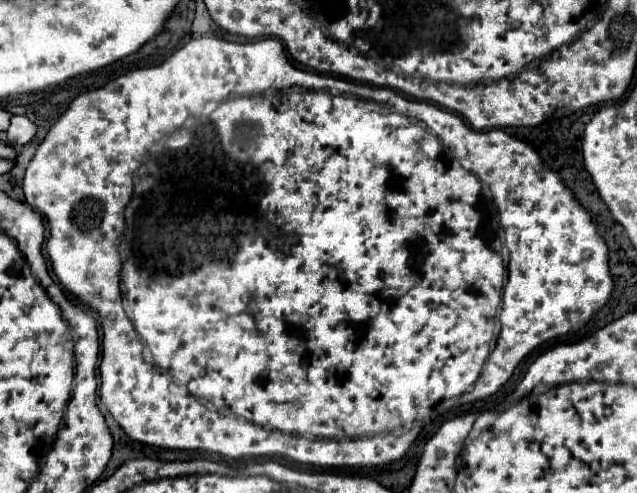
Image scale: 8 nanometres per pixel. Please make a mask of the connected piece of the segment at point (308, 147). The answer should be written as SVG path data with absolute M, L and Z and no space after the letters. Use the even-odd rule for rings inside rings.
M202 36L202 38L196 38L196 40L192 40L192 42L188 42L188 44L186 44L186 46L184 46L184 48L180 48L180 50L178 50L178 52L174 52L174 54L172 54L172 56L170 56L170 58L168 58L168 60L166 60L166 62L162 62L162 64L160 64L160 66L152 66L152 68L135 68L135 69L133 69L133 70L130 70L130 71L129 71L129 72L127 72L127 73L126 73L126 74L122 74L122 76L118 76L118 78L116 78L116 79L114 79L114 80L112 80L112 82L108 82L108 84L106 84L106 86L102 86L102 87L100 87L100 88L98 88L98 90L92 90L92 91L89 91L89 92L86 92L86 93L82 93L82 94L80 94L80 95L79 95L79 96L77 96L77 97L76 97L76 98L74 98L74 102L72 102L72 104L70 104L70 106L68 106L68 110L66 110L66 112L64 112L64 114L62 114L62 116L60 116L60 120L58 120L58 122L56 122L56 124L54 124L54 126L52 126L52 128L50 128L50 130L48 130L48 134L46 134L46 138L44 138L44 140L42 140L42 144L40 144L40 146L38 146L38 150L36 150L36 154L34 154L34 158L32 158L32 160L30 160L30 164L28 164L28 168L26 168L26 176L24 176L24 184L22 184L22 190L24 190L24 196L26 196L26 202L28 202L28 204L30 204L30 206L32 206L32 208L34 208L34 210L40 210L40 212L42 212L42 214L44 214L44 216L46 216L46 218L48 218L48 224L50 224L50 238L48 238L48 242L46 242L46 248L48 248L48 254L50 254L50 260L52 260L52 268L54 268L54 274L56 274L56 276L58 276L58 280L60 280L60 282L62 282L62 286L64 286L64 288L66 288L66 290L68 290L68 292L72 292L72 296L73 296L73 297L74 297L74 298L75 298L75 299L77 299L77 298L78 298L78 300L82 300L82 302L84 302L84 304L88 304L88 306L92 306L92 308L94 308L94 310L98 310L98 314L99 314L99 321L100 321L100 327L101 327L101 328L102 328L102 332L104 332L104 338L102 338L102 362L100 362L100 378L102 378L102 386L100 386L100 400L102 400L102 404L106 404L106 408L108 408L108 410L110 410L110 414L112 414L112 416L114 416L114 420L116 420L116 422L118 422L118 424L120 424L120 426L122 426L122 428L124 428L124 432L126 432L126 434L128 434L128 436L130 436L130 438L134 438L134 440L138 440L138 442L144 442L144 444L152 444L152 446L162 446L162 448L178 448L178 450L208 450L208 452L218 452L218 454L222 454L222 456L228 456L228 458L244 458L244 456L272 456L272 454L280 454L280 456L288 456L288 458L292 458L292 460L296 460L296 462L302 462L302 464L314 464L314 466L380 466L380 464L388 464L388 462L392 462L392 460L398 460L398 458L402 458L402 456L404 456L404 454L406 454L406 450L408 450L408 448L410 448L410 444L412 444L412 442L414 442L414 438L416 438L416 436L418 436L418 434L419 434L419 433L420 433L420 432L421 432L421 430L422 430L422 429L423 429L423 427L424 427L424 426L425 426L425 425L426 425L426 424L428 424L428 423L430 423L430 422L431 422L431 421L432 421L432 420L433 420L433 419L435 419L435 417L436 417L436 416L438 416L438 415L441 415L441 413L442 413L442 414L443 414L443 413L445 413L445 412L446 412L446 411L447 411L447 410L446 410L446 408L443 408L443 406L444 406L444 405L446 405L446 404L447 404L447 402L448 402L448 398L454 398L454 396L460 396L460 394L462 394L462 396L460 396L460 397L459 397L459 400L460 400L460 402L461 402L461 403L469 403L469 402L474 402L474 400L482 400L482 398L486 398L486 396L490 396L490 394L494 394L494 392L496 392L496 390L498 390L498 388L500 388L500 386L502 386L502 384L504 384L504 382L506 382L506 380L508 380L508 378L510 378L510 376L512 376L512 372L514 372L514 368L516 368L516 366L518 366L518 364L520 364L520 360L522 360L522 358L524 358L524 356L528 356L528 354L530 354L530 352L532 352L532 350L534 350L534 348L536 348L536 346L540 346L540 344L544 344L544 342L548 342L548 340L552 340L552 338L558 338L558 336L566 336L566 334L568 334L568 332L576 332L576 330L580 330L580 328L582 328L582 326L584 326L584 324L586 324L586 322L588 322L588 320L590 320L590 318L592 318L592 314L594 314L594 312L598 312L598 310L600 310L600 308L602 308L602 306L604 306L604 304L606 304L606 302L608 302L608 298L610 298L610 292L612 292L612 278L610 278L610 270L608 270L608 248L606 248L606 244L604 244L604 240L602 240L602 238L600 238L600 236L598 236L598 232L596 232L596 226L594 226L594 224L592 224L592 218L590 218L590 214L588 214L588 212L586 212L586 210L584 210L584 208L582 208L582 206L580 206L580 204L578 204L578 202L576 202L576 200L574 200L574 196L572 196L572 192L570 192L570 190L568 190L568 188L566 188L566 186L564 186L564 182L562 182L562 180L560 180L560 176L558 176L558 174L556 174L556 172L550 172L550 170L548 170L548 168L544 168L544 164L540 164L540 156L538 156L538 154L536 154L536 152L534 152L534 150L532 150L532 148L530 148L530 146L528 146L528 144L524 144L524 142L520 142L520 140L516 140L516 138L512 138L512 136L508 136L508 134L504 134L504 132L502 132L502 130L486 130L486 132L480 132L480 130L472 130L472 128L468 128L468 124L464 124L464 120L462 120L462 118L460 118L460 116L454 116L454 114L452 114L452 112L446 112L446 110L442 110L442 108L438 108L438 106L434 106L434 104L428 104L428 102L418 102L418 100L408 100L408 98L402 98L402 96L400 96L400 94L396 94L396 92L394 92L394 90L388 90L388 88L374 88L374 86L364 86L364 84L352 84L352 82L346 82L346 80L344 80L344 78L334 78L334 76L326 76L326 74L318 74L318 72L304 72L304 70L298 70L298 68L294 68L294 66L292 66L292 64L290 64L290 62L288 62L288 60L286 60L286 56L284 56L284 46L282 46L282 44L280 44L280 40L278 40L278 39L277 39L277 38L261 38L261 39L260 39L260 40L259 40L259 41L258 41L258 39L256 39L256 40L254 40L254 41L251 41L251 42L247 42L247 43L243 43L243 44L242 44L242 43L238 43L238 42L226 42L226 40L220 40L220 38L214 38L214 36ZM210 100L214 100L214 102L220 102L220 105L219 105L219 106L218 106L218 107L214 107L214 105L207 105L207 106L212 106L212 107L208 107L208 108L210 108L210 110L209 110L209 111L207 111L207 112L206 112L206 116L204 116L204 118L201 118L201 117L202 117L202 110L204 110L204 109L203 109L203 108L204 108L204 104L206 104L206 102L210 102ZM410 118L414 118L414 120L420 120L420 122L424 122L424 124L426 124L426 126L428 126L428 130L430 130L430 132L434 132L434 134L436 134L436 136L438 136L438 138L440 138L440 140L442 140L442 142L444 142L444 146L448 146L448 148L450 148L450 150L452 150L452 154L454 154L454 158L458 158L458 160L460 160L460 164L462 164L462 166L464 166L464 168L468 168L468 170L470 170L470 172L468 172L468 170L464 170L464 168L462 168L462 166L460 166L460 164L458 164L458 162L456 162L456 160L454 160L454 158L452 158L452 156L450 156L450 152L448 152L448 150L446 150L446 148L444 148L444 146L442 146L442 144L440 144L440 142L438 142L438 138L436 138L436 136L434 136L434 134L430 134L430 132L426 132L426 130L424 130L424 128L422 128L422 126L418 126L418 124L416 124L416 122L414 122L414 120L410 120ZM152 146L154 146L154 147L155 147L155 148L156 148L156 147L158 147L158 150L156 150L156 151L155 151L155 153L156 153L156 155L162 155L162 156L160 156L160 158L158 158L158 160L156 160L156 166L152 166L152 168L148 168L148 172L146 172L146 176L144 176L144 188L138 188L138 190L140 190L140 198L138 198L138 204L140 204L140 206L138 206L138 210L136 210L136 220L134 220L134 238L130 238L130 240L128 240L128 238L126 238L126 236L124 236L124 242L122 242L122 260L120 260L120 254L118 254L118 246L120 246L120 234L122 234L122 232L124 232L124 206L126 206L126 204L128 204L128 202L130 202L130 196L132 196L132 186L134 186L134 182L132 182L132 174L134 174L134 172L136 172L136 170L138 170L138 168L136 168L136 162L142 162L142 160L144 160L144 158L146 158L146 156L148 156L148 152L150 152L150 153L152 153L152 152L153 152L153 150L152 150ZM472 172L474 172L474 174L476 174L476 176L478 176L478 178L480 178L480 180L482 180L482 182L486 182L486 184L488 184L488 188L490 188L490 192L492 192L492 198L494 198L494 204L496 204L496 208L498 208L498 214L500 214L500 224L498 224L498 218L496 218L496 208L494 208L494 206L492 206L492 204L490 204L490 196L486 196L486 194L484 194L484 190L482 190L482 182L480 182L480 180L478 180L478 178L476 178L476 176L474 176L474 174L472 174ZM500 226L502 226L502 228L504 228L504 234L506 234L506 240L504 240L504 244L506 244L506 248L508 248L508 250L510 250L510 262L508 262L508 282L506 282L506 286L504 286L504 296L502 296L502 314L500 314L500 324L502 324L502 330L500 330L500 333L499 333L499 335L498 335L498 338L497 338L497 340L496 340L496 342L495 342L495 346L494 346L494 349L493 349L493 351L491 351L491 354L490 354L490 356L489 356L489 358L488 358L488 360L486 360L486 356L488 356L488 350L490 350L490 340L492 340L492 334L494 334L494 316L496 316L496 310L498 310L498 306L500 306L500 292L502 292L502 282L504 282L504 268L502 268L502 254L500 254L500 250L502 250L502 228L500 228ZM384 292L390 292L390 294L394 294L394 296L388 296L388 300L386 300L386 298L384 298ZM158 369L160 369L160 370L161 370L161 371L162 371L162 372L166 372L166 374L170 374L170 376L172 376L172 378L174 378L174 380L176 380L176 382L180 382L180 384L184 384L184 386L186 386L186 388L188 388L188 390L190 390L190 394L188 394L188 390L184 390L184 388L180 388L180 386L178 386L178 384L176 384L176 382L174 382L174 380L172 380L172 378L170 378L170 376L166 376L166 374L162 374L162 372L160 372L160 370L158 370Z

